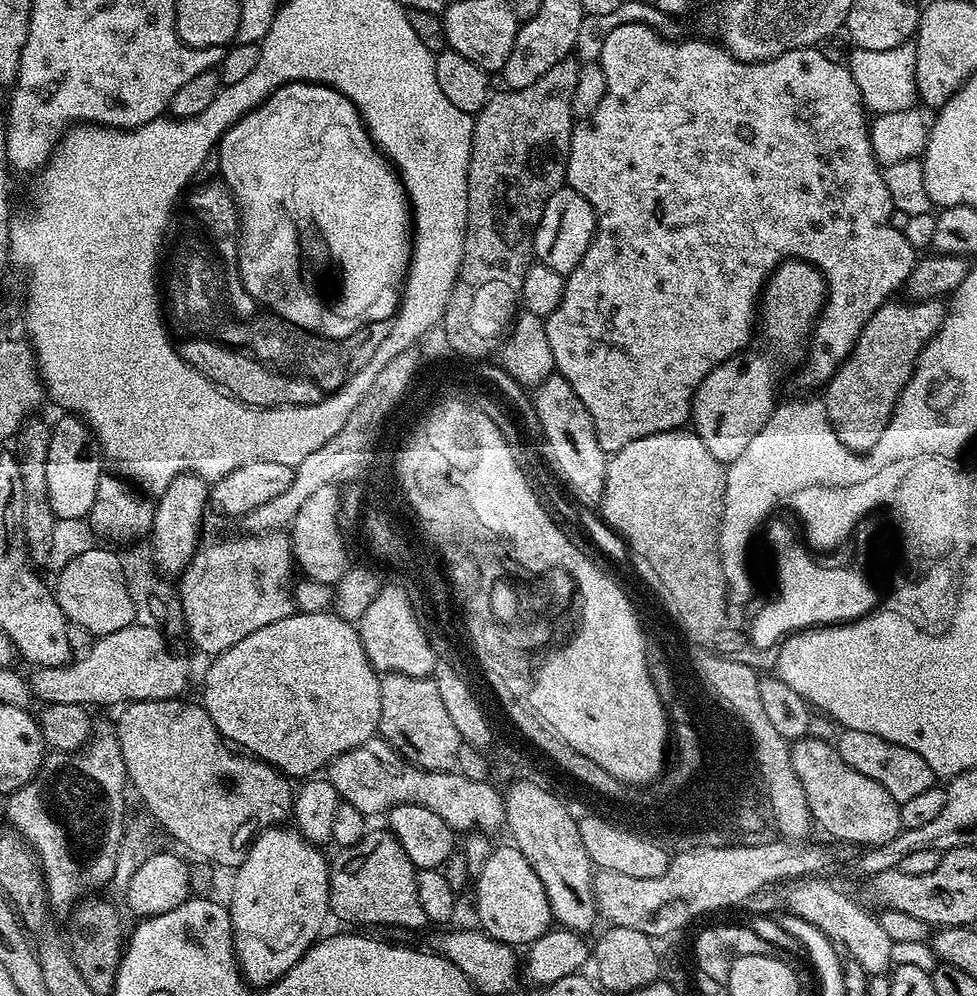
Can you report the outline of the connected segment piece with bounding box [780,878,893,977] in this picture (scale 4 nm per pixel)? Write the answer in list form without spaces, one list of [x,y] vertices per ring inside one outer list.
[[[801,878],[787,881],[780,892],[780,900],[787,911],[804,918],[810,922],[811,926],[816,926],[843,951],[848,951],[847,955],[862,970],[868,972],[869,977],[883,976],[893,967],[891,960],[892,940],[886,935],[886,930],[882,930],[879,919],[875,915],[871,916],[862,905],[856,900],[851,900],[840,888],[824,880],[826,878]]]

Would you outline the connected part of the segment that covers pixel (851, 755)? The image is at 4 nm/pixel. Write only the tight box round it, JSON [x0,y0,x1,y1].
[834,726,937,805]

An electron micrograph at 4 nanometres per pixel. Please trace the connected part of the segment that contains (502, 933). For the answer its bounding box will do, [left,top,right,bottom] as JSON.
[474,846,554,946]

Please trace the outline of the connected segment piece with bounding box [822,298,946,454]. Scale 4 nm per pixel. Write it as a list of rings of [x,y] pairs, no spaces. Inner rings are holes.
[[[943,299],[896,303],[886,303],[872,315],[848,357],[822,388],[824,409],[834,434],[857,454],[869,452],[882,438],[882,430],[886,430],[894,406],[906,382],[910,382],[920,351],[944,325]]]

